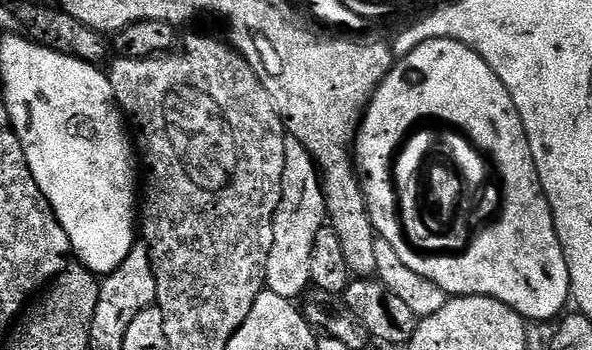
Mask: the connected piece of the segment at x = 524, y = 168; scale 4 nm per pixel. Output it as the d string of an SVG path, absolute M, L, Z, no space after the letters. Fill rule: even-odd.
M433 39L424 41L415 51L408 52L395 62L384 81L374 90L374 96L370 98L366 113L362 116L356 140L356 166L362 180L362 192L366 198L368 213L372 217L372 225L378 238L388 241L388 245L396 249L400 261L404 261L408 269L416 269L420 277L436 281L436 285L440 285L440 289L444 289L447 296L492 297L511 307L527 321L554 321L567 310L566 303L568 307L572 299L568 265L558 240L548 197L540 185L540 173L536 173L536 161L532 161L532 149L528 145L528 133L524 133L524 121L520 121L520 113L504 81L496 77L494 70L479 57L473 47L465 47L455 39ZM450 127L466 127L478 143L486 147L498 160L498 166L506 181L506 213L494 230L474 244L470 254L458 259L430 259L422 262L422 255L414 251L404 228L397 224L394 191L398 191L398 183L406 183L410 175L418 175L418 171L414 171L414 163L426 163L426 159L434 159L438 151L442 151L442 159L450 159Z

